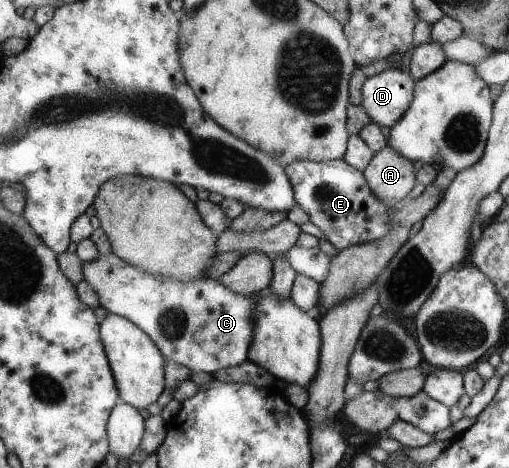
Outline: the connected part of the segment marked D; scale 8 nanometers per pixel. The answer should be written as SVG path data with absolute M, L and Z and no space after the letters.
M399 67L380 71L363 82L360 105L371 122L393 127L410 107L414 83L412 75Z

